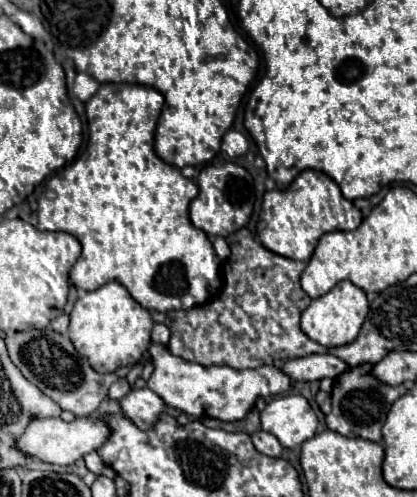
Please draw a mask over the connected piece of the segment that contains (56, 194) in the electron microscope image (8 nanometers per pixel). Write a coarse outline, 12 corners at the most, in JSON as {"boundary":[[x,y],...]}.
{"boundary":[[101,84],[87,154],[39,196],[83,290],[211,298],[193,180],[153,150],[163,94]]}

